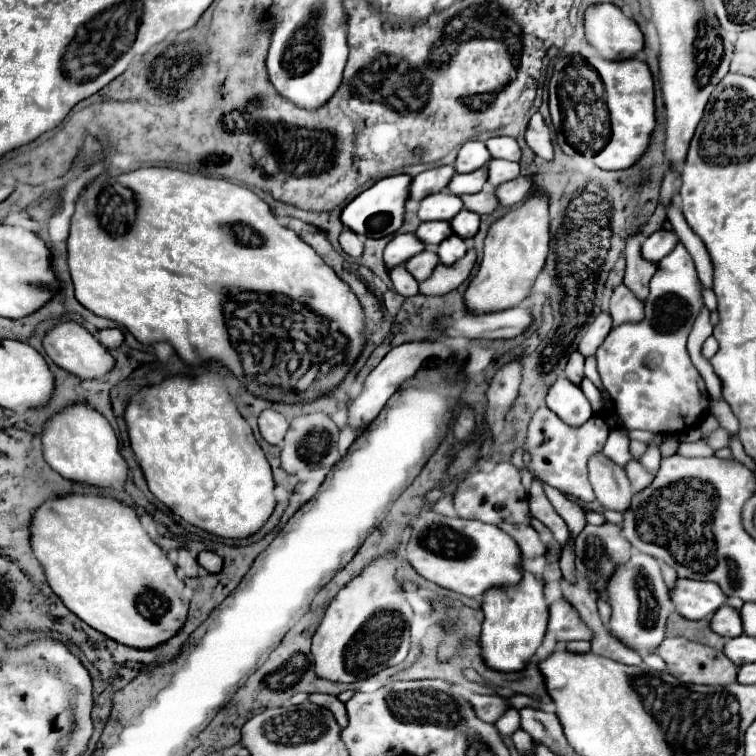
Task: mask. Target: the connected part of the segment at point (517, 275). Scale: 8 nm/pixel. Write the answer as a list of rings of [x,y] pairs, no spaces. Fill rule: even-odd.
[[[544,195],[526,199],[520,207],[492,223],[486,235],[482,263],[464,293],[464,305],[470,313],[496,313],[512,309],[530,295],[530,289],[548,257],[548,227],[548,199]]]

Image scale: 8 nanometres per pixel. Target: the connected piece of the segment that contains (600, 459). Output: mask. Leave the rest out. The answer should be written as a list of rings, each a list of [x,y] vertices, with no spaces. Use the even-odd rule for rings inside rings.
[[[600,451],[590,457],[588,473],[600,505],[604,509],[626,511],[626,507],[630,505],[632,489],[630,489],[630,481],[626,477],[624,467],[618,467],[612,459],[608,459]]]

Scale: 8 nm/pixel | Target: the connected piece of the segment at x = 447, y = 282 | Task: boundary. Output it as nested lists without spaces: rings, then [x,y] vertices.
[[[470,247],[466,251],[466,255],[452,265],[440,263],[434,269],[434,273],[426,281],[420,283],[420,293],[426,297],[438,297],[438,295],[446,295],[446,293],[454,291],[458,285],[462,285],[468,279],[474,263],[476,263],[474,247]]]

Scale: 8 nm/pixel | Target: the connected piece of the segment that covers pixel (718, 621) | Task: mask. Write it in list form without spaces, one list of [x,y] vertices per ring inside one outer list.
[[[722,605],[720,611],[714,613],[710,627],[712,627],[712,631],[716,631],[722,637],[738,637],[738,635],[742,635],[740,613],[728,605]]]

